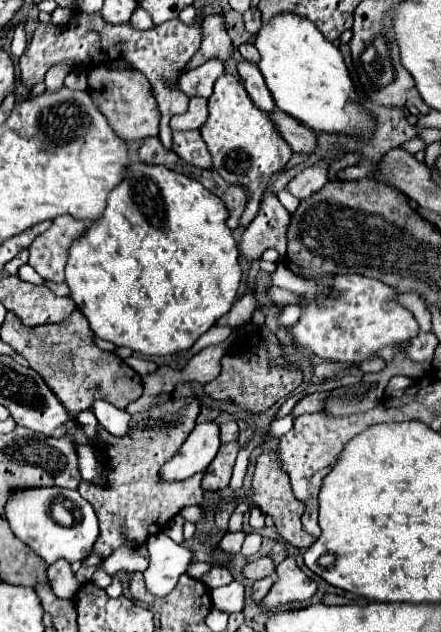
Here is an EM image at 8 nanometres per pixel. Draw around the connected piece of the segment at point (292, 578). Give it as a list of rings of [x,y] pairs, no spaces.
[[[292,556],[276,566],[276,582],[270,592],[260,600],[262,610],[276,610],[290,602],[310,600],[316,594],[316,582],[308,578]]]

